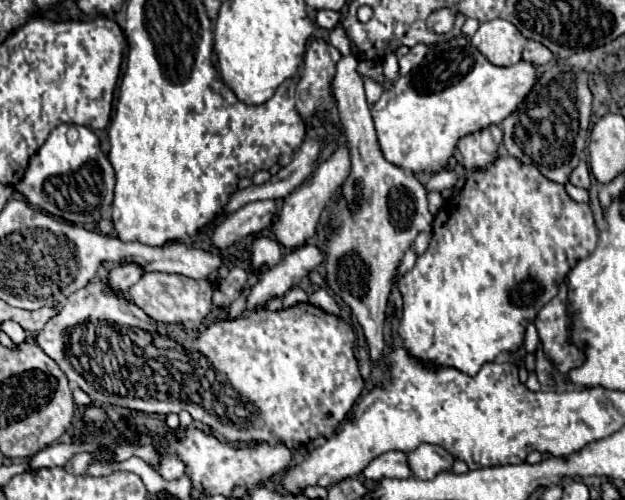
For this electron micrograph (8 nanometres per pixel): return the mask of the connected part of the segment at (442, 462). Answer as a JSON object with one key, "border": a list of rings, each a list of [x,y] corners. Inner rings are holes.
{"border":[[[422,444],[414,452],[408,454],[408,462],[410,462],[410,468],[416,478],[432,480],[438,472],[452,470],[454,458],[442,446]]]}

